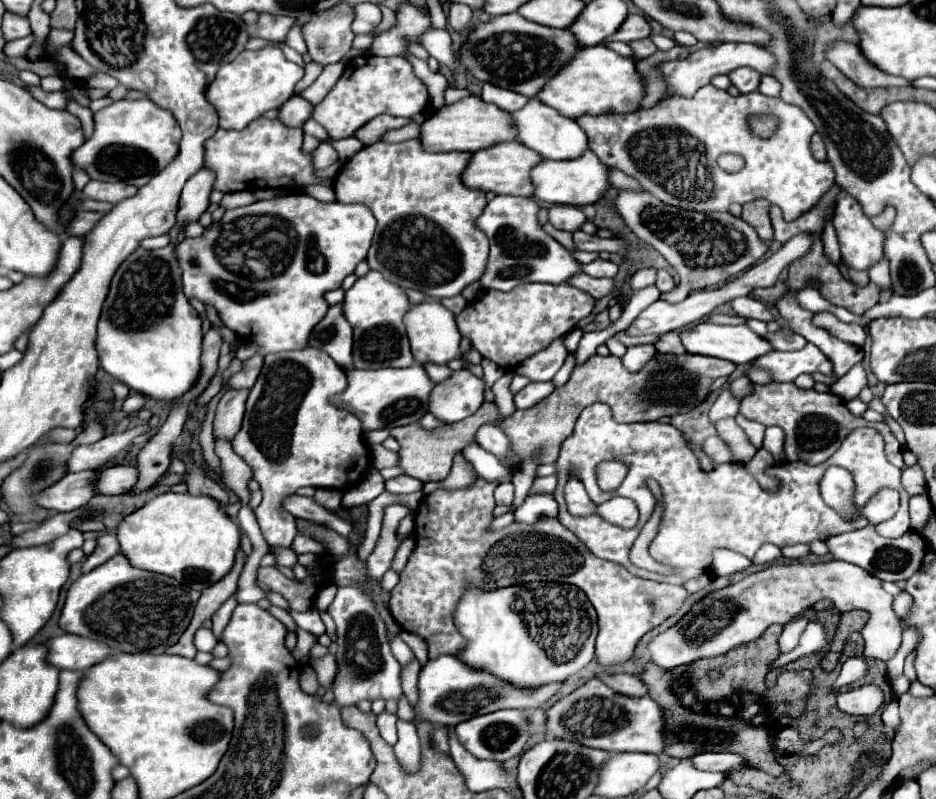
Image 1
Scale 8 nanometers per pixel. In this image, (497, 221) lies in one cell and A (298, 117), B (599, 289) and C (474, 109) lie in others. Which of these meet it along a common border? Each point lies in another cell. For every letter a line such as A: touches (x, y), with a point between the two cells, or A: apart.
A: apart
B: touches (573, 275)
C: apart

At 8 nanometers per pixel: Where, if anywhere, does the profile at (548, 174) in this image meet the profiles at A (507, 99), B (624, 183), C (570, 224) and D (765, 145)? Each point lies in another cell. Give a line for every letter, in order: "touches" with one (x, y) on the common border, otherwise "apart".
A: apart
B: touches (609, 178)
C: touches (564, 204)
D: touches (599, 158)

